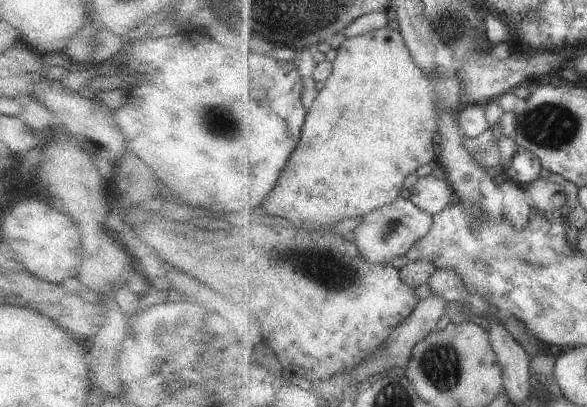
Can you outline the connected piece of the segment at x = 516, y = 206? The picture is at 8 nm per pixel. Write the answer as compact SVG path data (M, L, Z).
M512 179L505 181L501 188L505 193L502 204L503 213L517 228L527 228L534 208L526 201L525 187Z

